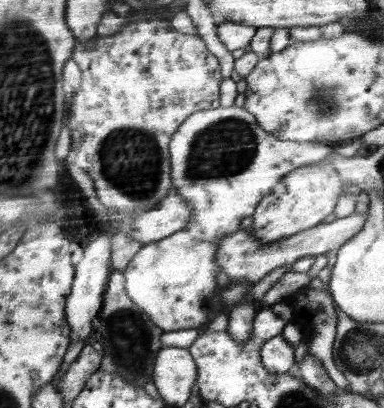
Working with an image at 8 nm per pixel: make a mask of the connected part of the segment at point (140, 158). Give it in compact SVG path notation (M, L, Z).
M129 21L126 25L120 29L114 35L109 37L100 37L96 39L96 43L92 48L86 48L84 43L81 43L80 47L76 47L74 53L76 53L76 64L80 65L80 71L82 72L82 80L80 81L80 87L72 96L72 117L74 117L74 123L78 123L82 127L83 141L82 146L74 155L74 163L76 167L84 169L88 175L94 181L94 187L96 197L107 208L110 208L116 217L123 215L138 215L150 211L154 206L158 206L160 201L168 195L168 189L170 189L170 144L174 138L174 133L177 133L178 125L182 121L186 121L188 117L195 114L197 111L214 109L219 106L220 99L220 63L218 59L214 57L206 47L204 47L204 41L198 35L185 35L183 32L175 31L174 28L168 26L168 21L138 21L133 23Z

